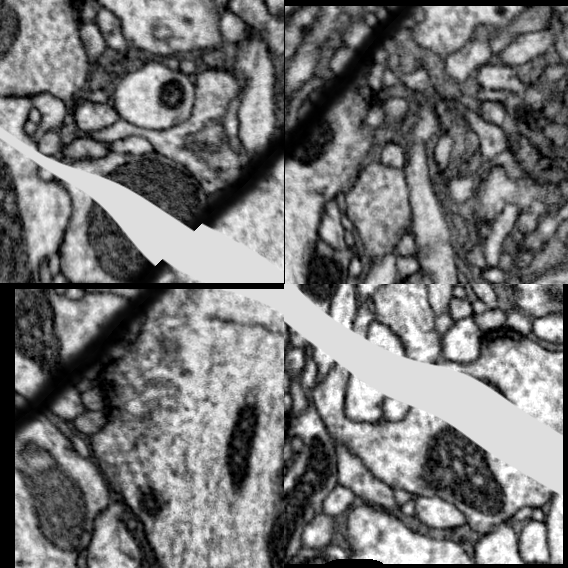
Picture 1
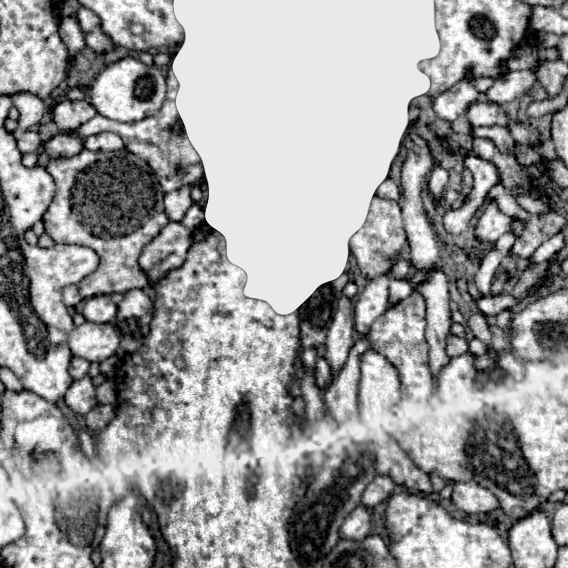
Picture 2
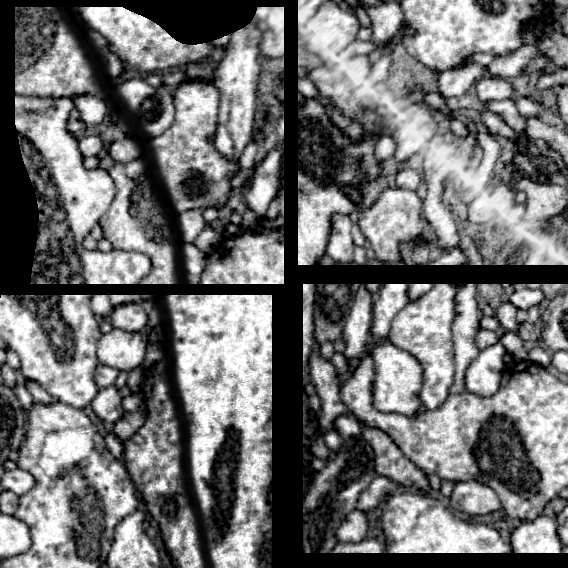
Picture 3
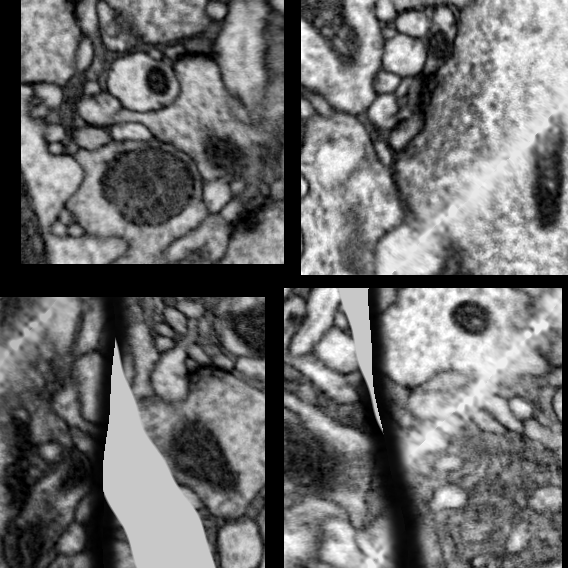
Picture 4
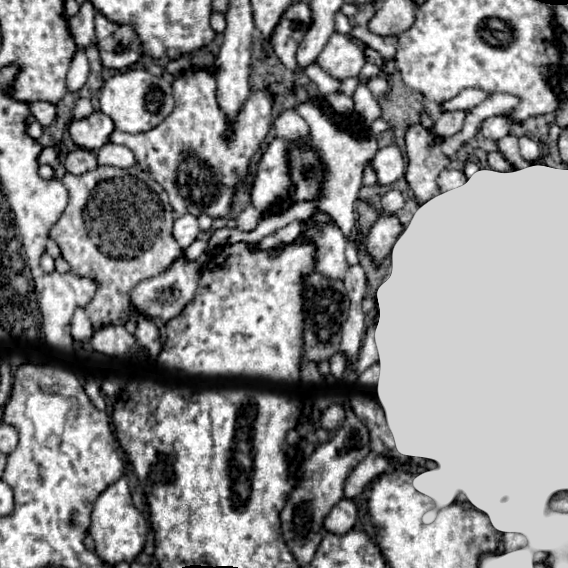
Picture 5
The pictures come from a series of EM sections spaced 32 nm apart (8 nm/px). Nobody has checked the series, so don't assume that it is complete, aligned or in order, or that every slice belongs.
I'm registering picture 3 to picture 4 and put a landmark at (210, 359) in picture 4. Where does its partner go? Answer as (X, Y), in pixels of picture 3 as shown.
(527, 355)

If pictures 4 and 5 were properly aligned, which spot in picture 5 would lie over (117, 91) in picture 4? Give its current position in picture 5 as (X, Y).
(110, 110)

